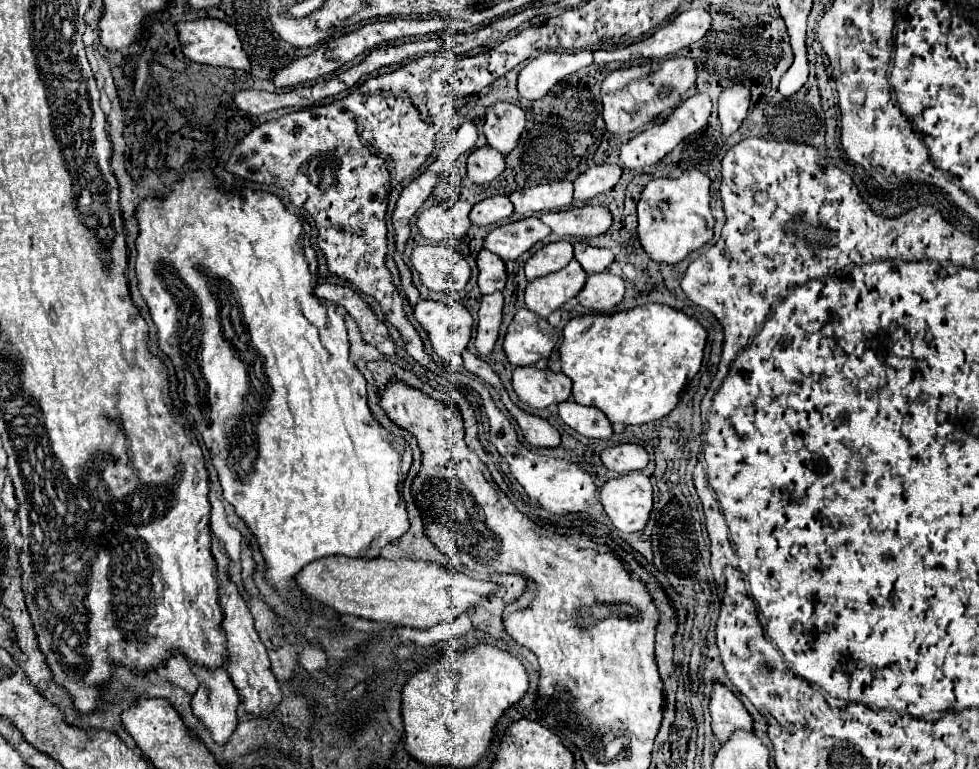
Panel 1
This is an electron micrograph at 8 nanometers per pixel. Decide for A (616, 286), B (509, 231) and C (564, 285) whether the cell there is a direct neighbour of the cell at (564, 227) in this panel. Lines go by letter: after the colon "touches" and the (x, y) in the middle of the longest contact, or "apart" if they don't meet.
A: apart
B: touches (545, 224)
C: apart

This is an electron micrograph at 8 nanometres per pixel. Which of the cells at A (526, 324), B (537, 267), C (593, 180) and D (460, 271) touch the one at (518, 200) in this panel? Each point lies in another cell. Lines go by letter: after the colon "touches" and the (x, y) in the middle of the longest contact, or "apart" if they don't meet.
A: apart
B: apart
C: touches (573, 190)
D: apart

